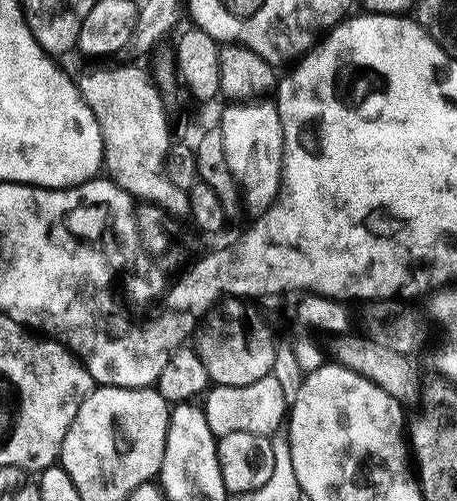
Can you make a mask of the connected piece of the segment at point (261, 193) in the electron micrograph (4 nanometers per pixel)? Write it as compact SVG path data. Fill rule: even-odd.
M233 101L221 111L219 130L223 137L223 153L227 153L227 165L241 187L243 203L254 211L254 216L264 215L281 191L281 162L285 156L283 125L279 121L276 102Z

